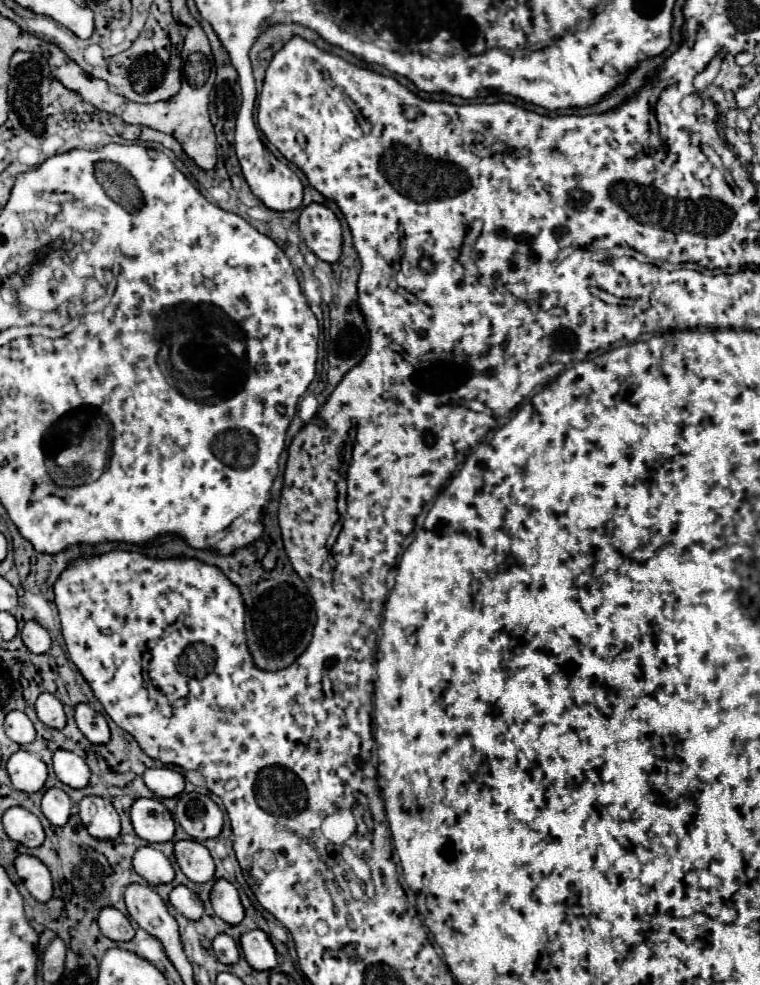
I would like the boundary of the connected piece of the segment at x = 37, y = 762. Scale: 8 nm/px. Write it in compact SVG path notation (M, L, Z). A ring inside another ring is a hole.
M24 749L12 753L12 757L6 763L6 771L10 775L12 787L16 791L26 791L26 793L40 791L48 777L44 761L38 755L28 753Z

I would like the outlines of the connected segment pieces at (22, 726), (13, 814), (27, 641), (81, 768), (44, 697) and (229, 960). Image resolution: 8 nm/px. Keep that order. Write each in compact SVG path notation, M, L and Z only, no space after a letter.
M12 711L8 713L8 717L4 719L4 729L6 729L6 735L16 741L18 745L26 745L26 743L32 743L34 741L34 725L32 721L26 717L24 711Z
M10 807L4 813L2 823L8 837L26 847L38 847L44 841L44 829L38 817L22 807Z
M26 621L24 629L20 631L20 637L22 637L24 645L32 653L46 653L50 649L50 635L48 635L48 631L36 621Z
M56 749L52 755L52 763L54 763L54 771L56 777L74 787L74 789L82 789L88 785L90 779L90 769L84 763L82 757L78 757L76 753L68 751L68 749Z
M42 693L36 699L36 715L42 723L54 729L62 729L66 725L66 715L62 703L52 693Z
M224 933L216 935L212 941L212 947L214 947L214 953L220 963L232 965L238 961L238 947L230 935L224 935Z

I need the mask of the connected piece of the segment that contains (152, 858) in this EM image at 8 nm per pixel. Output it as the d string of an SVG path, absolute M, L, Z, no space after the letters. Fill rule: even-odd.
M140 847L134 853L134 871L142 875L150 885L170 883L174 879L174 869L166 855L154 847Z

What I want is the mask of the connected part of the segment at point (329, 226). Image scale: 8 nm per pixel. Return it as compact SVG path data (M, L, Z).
M310 203L302 209L298 229L304 243L322 261L334 263L342 251L342 227L338 217L320 203Z

